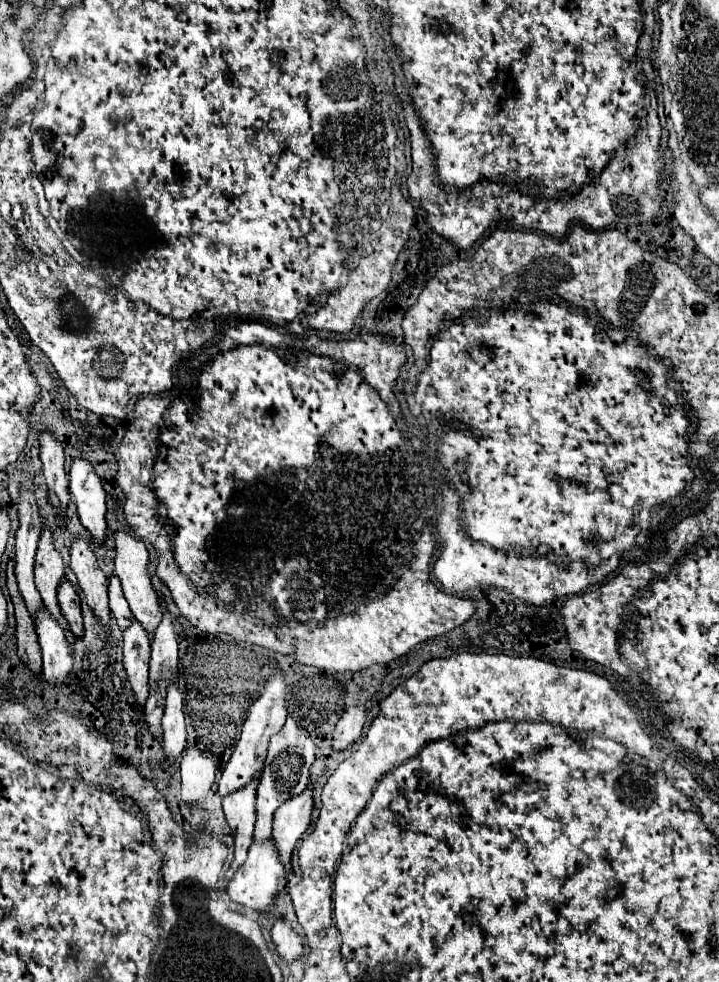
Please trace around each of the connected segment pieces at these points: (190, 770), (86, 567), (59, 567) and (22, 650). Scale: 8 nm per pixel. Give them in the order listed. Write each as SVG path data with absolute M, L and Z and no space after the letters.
M197 745L187 747L181 759L181 799L183 803L201 803L215 779L219 761L209 753L201 751Z
M75 537L69 553L71 553L71 569L77 575L79 587L85 593L85 599L93 613L101 619L103 627L109 631L111 611L107 605L107 577L99 569L95 551L89 549L89 537Z
M43 527L41 531L41 539L39 539L39 549L37 549L37 557L35 557L35 585L41 593L43 605L51 611L51 615L67 629L67 637L71 637L71 641L75 639L73 633L69 631L69 625L65 623L59 605L57 605L57 587L63 579L63 559L61 553L55 549L53 545L53 533L49 527Z
M9 559L7 563L7 589L15 607L15 619L17 619L17 627L15 627L15 637L17 637L17 653L21 655L21 659L25 661L25 665L33 671L33 673L41 673L41 649L37 643L37 633L31 621L31 615L27 613L25 601L17 589L17 579L15 579L15 559Z

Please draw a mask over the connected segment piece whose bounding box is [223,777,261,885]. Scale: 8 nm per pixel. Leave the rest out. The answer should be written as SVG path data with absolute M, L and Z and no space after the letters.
M255 777L249 781L243 789L231 791L227 797L223 797L223 811L227 817L227 823L231 827L231 835L235 839L235 859L225 873L225 885L231 881L235 871L243 865L247 859L247 849L253 841L253 825L255 825L255 791L261 777Z

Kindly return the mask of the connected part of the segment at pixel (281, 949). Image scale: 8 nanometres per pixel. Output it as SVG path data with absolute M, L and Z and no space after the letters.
M277 917L273 921L273 927L271 927L271 939L275 943L275 951L285 959L285 961L295 961L303 955L303 941L301 937L297 935L297 931L285 923L283 917Z

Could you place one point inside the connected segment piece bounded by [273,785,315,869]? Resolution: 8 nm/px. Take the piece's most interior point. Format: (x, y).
(293, 817)

